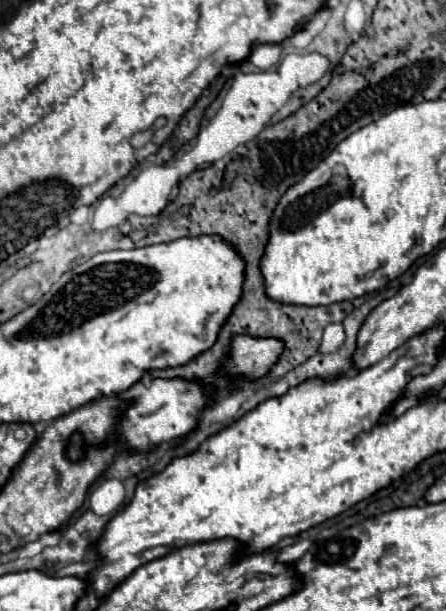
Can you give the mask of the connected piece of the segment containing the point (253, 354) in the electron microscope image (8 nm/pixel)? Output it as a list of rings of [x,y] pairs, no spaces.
[[[236,336],[232,340],[230,360],[222,368],[222,372],[226,376],[244,376],[256,380],[274,366],[280,352],[282,352],[280,340]]]

